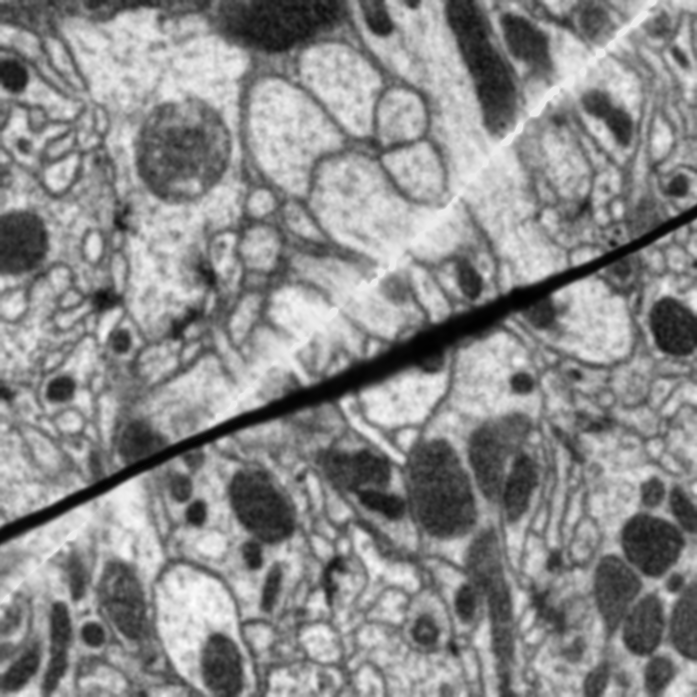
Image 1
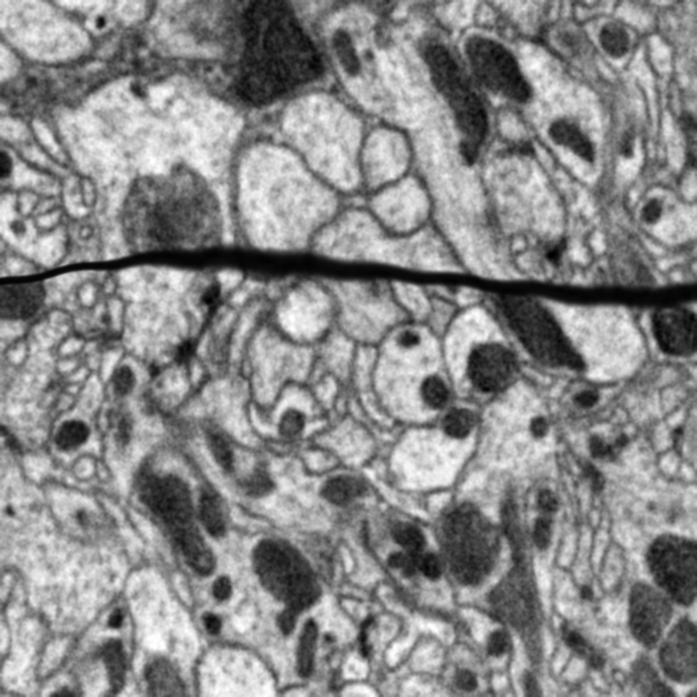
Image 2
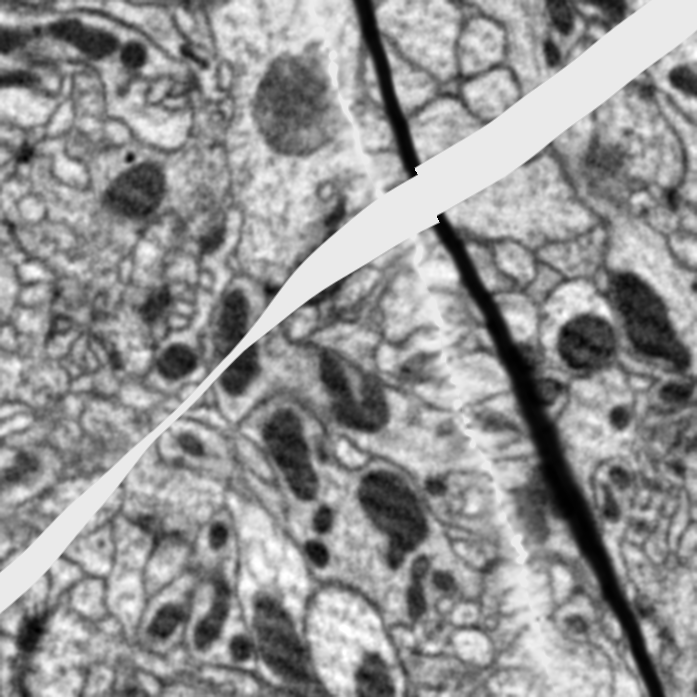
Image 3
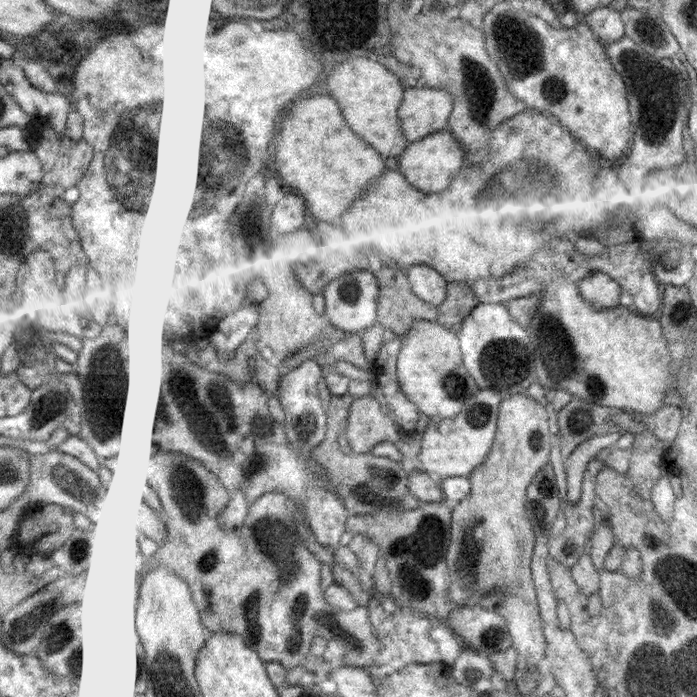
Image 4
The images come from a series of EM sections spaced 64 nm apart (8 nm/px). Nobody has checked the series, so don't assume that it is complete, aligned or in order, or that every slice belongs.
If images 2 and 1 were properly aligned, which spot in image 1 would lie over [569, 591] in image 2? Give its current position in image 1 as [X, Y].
[539, 555]

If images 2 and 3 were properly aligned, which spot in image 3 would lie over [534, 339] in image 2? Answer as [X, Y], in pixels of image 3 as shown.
[637, 322]

